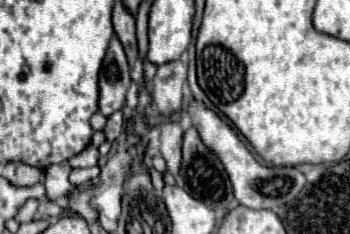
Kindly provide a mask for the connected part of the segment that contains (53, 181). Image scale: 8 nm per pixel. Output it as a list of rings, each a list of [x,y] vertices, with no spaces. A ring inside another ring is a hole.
[[[68,162],[52,164],[50,168],[46,168],[44,186],[46,186],[46,196],[50,200],[68,196],[72,192],[72,184],[68,182]]]

